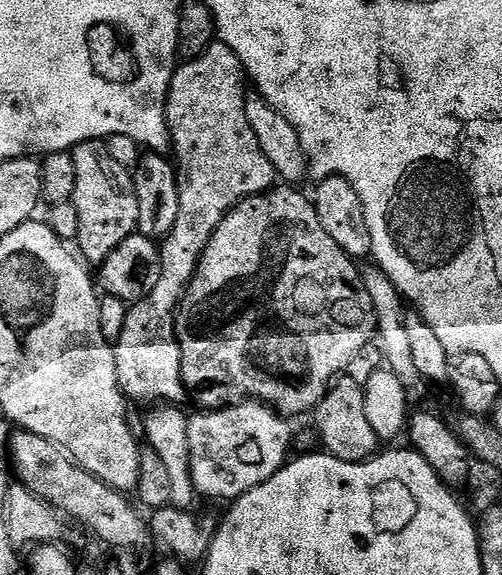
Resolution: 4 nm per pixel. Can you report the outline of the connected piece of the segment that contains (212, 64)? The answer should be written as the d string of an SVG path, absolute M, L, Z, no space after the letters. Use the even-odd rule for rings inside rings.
M213 43L201 57L185 60L172 74L172 82L168 88L168 131L171 152L176 152L174 165L178 170L176 177L180 210L173 230L159 246L160 282L127 310L125 326L122 327L120 338L114 342L118 383L129 402L180 403L180 400L185 400L182 355L176 338L176 311L180 308L180 299L196 273L200 256L224 216L231 213L238 202L259 193L267 193L277 184L278 178L274 167L270 167L270 159L262 155L262 147L258 147L258 139L254 139L254 131L250 131L250 123L246 119L244 85L246 86L244 64L240 62L238 55L234 55L234 51L230 51L230 47L219 43Z

